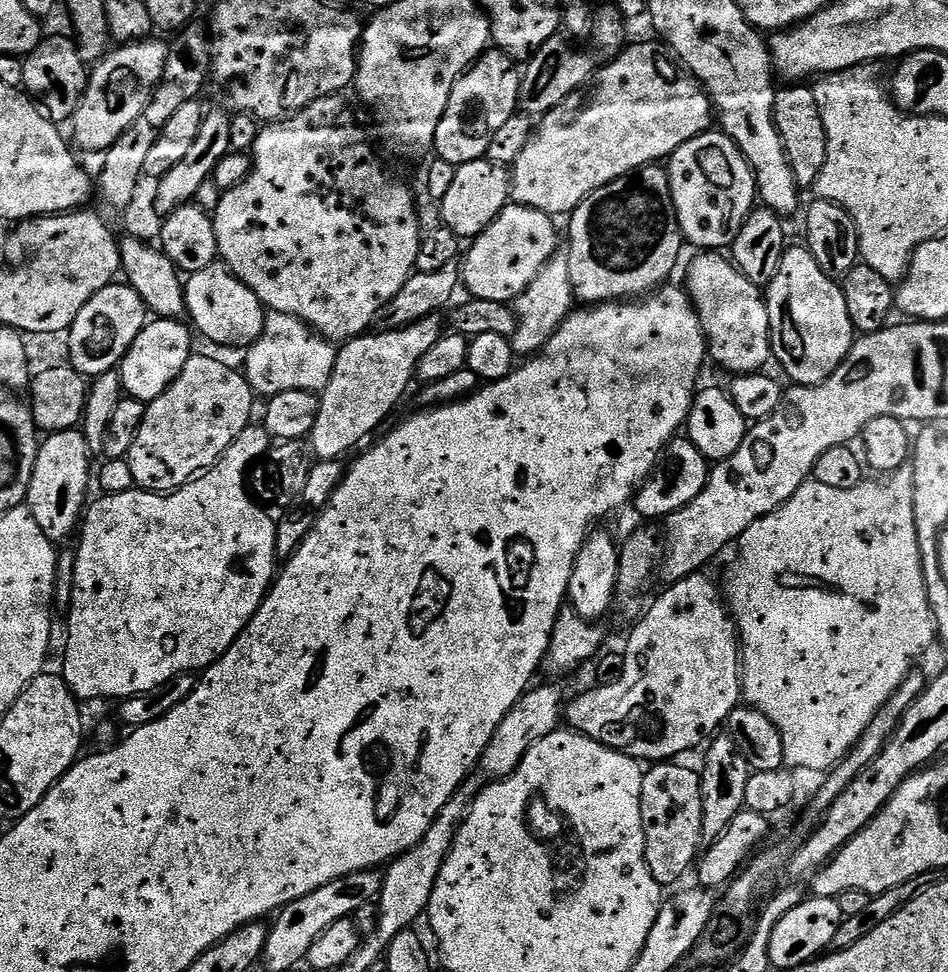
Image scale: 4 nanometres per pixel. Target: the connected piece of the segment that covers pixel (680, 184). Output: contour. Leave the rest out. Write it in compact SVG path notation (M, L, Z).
M709 130L678 146L667 157L670 192L678 226L696 250L728 250L738 238L746 218L758 204L756 173L736 141L723 130Z

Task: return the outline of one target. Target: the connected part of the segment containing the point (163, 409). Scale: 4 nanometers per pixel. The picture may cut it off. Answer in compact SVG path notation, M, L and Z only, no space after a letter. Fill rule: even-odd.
M192 355L174 383L145 407L138 438L134 438L134 446L130 446L126 457L130 474L134 474L135 487L146 492L167 494L212 468L220 461L220 455L240 437L242 430L253 423L252 400L254 393L243 371L227 368L213 359Z

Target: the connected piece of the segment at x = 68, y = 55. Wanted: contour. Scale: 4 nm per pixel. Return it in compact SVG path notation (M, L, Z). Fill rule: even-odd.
M64 36L41 39L38 47L27 53L24 60L24 88L53 122L71 121L84 96L89 75L75 39L69 37L68 40Z

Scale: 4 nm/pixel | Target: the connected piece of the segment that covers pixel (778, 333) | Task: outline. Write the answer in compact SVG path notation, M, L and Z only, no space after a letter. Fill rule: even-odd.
M789 247L778 274L766 285L772 331L772 355L784 367L793 385L826 382L850 354L858 333L846 310L844 289L824 273L807 247Z

